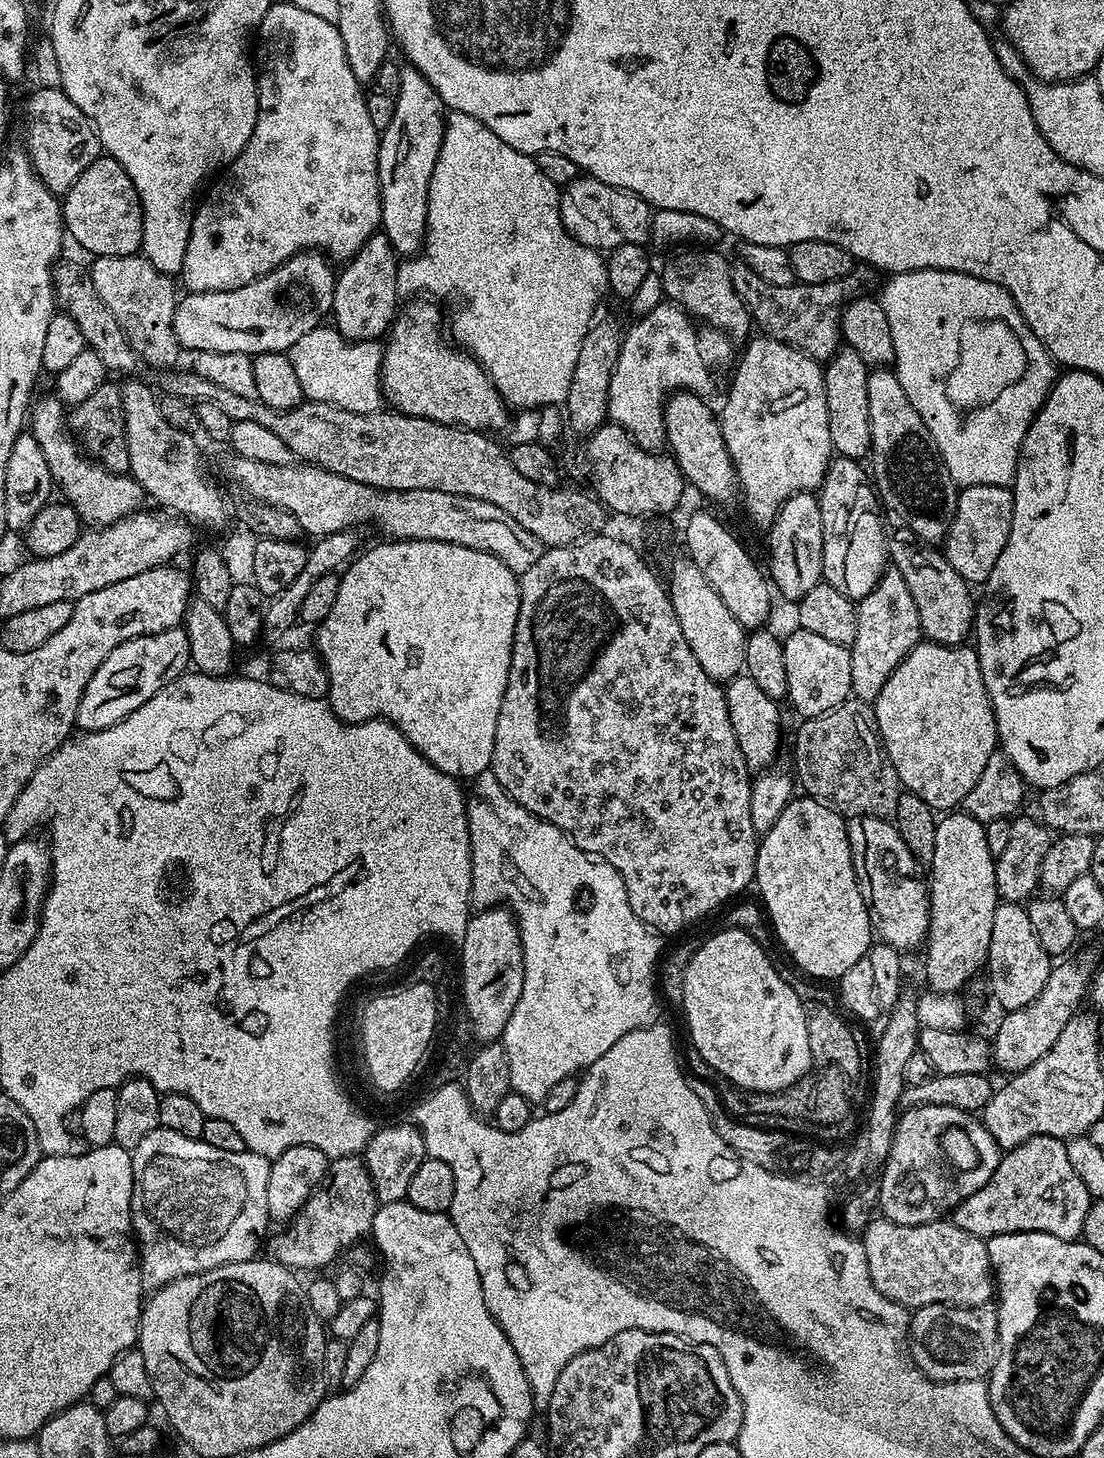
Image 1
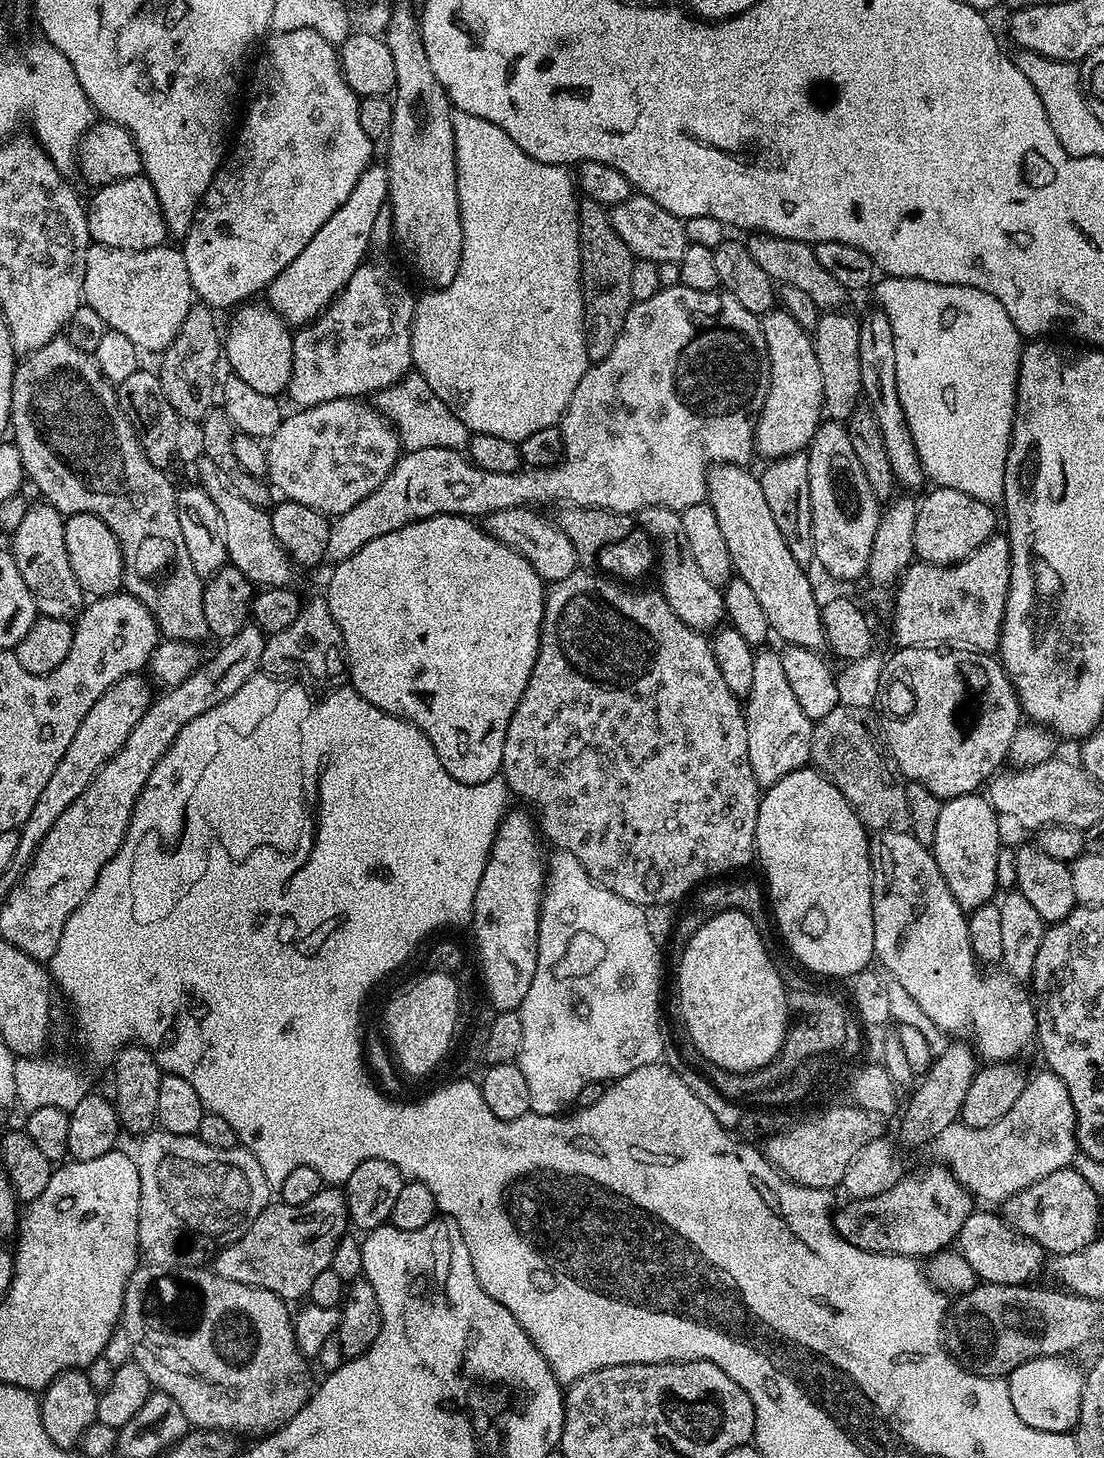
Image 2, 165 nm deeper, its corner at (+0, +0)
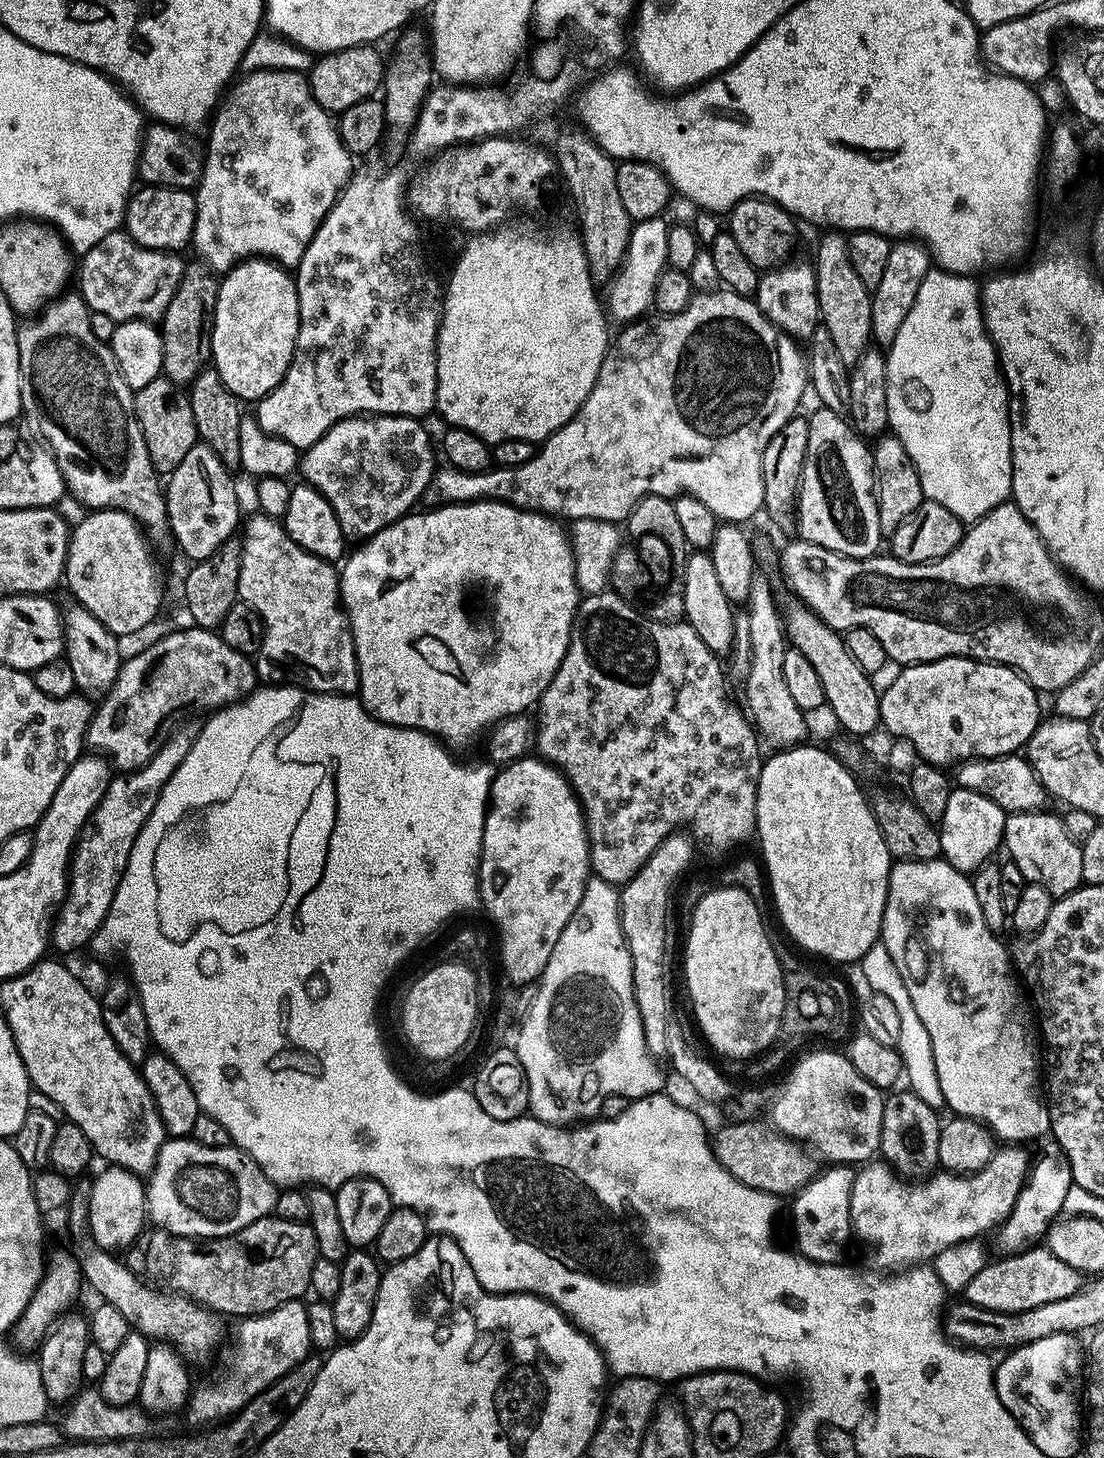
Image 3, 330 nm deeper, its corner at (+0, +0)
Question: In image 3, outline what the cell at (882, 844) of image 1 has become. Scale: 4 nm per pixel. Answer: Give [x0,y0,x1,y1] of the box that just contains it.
[880,858,1052,1142]

